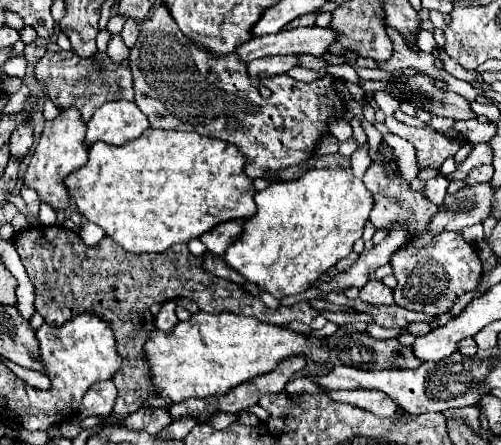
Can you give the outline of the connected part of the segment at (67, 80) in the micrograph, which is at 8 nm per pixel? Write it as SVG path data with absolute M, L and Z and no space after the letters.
M48 51L36 63L34 77L42 87L42 91L46 93L46 97L50 97L50 101L58 109L70 109L70 107L78 109L84 123L88 123L92 113L108 101L118 101L118 99L134 101L132 73L128 63L116 65L106 57L106 53L98 53L94 59L84 59L78 57L74 51L58 51L58 53Z

